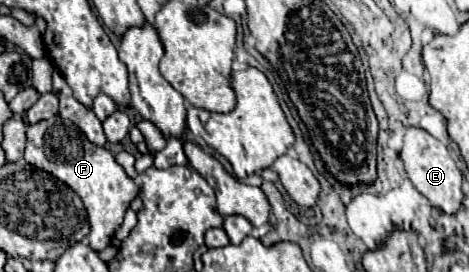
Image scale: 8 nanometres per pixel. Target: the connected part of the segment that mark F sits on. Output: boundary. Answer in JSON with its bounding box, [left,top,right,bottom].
[23,118,139,252]

